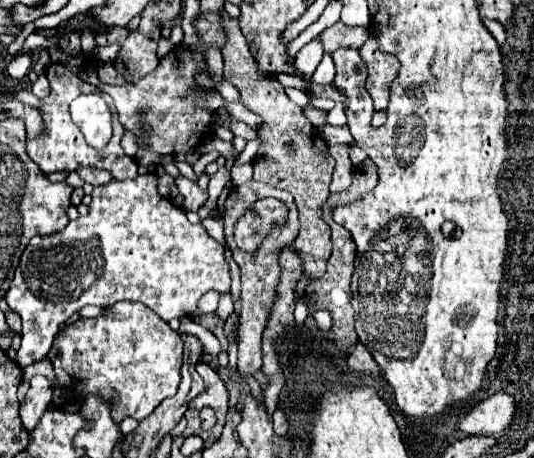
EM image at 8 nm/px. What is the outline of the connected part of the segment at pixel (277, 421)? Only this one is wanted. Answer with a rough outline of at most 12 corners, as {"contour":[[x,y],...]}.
{"contour":[[279,408],[273,414],[273,430],[287,436],[287,414]]}

